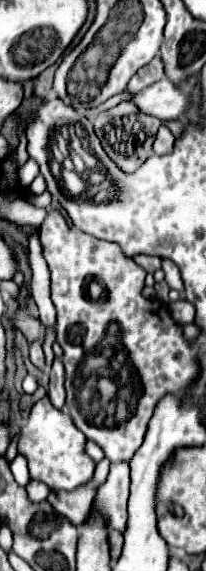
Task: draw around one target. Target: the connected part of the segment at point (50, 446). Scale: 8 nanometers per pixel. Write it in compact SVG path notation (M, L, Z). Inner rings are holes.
M42 398L32 406L30 416L20 430L18 454L26 458L32 480L44 482L50 490L74 490L92 478L96 466L84 454L84 444L86 436L74 426L72 418L62 410L56 410L48 398Z

